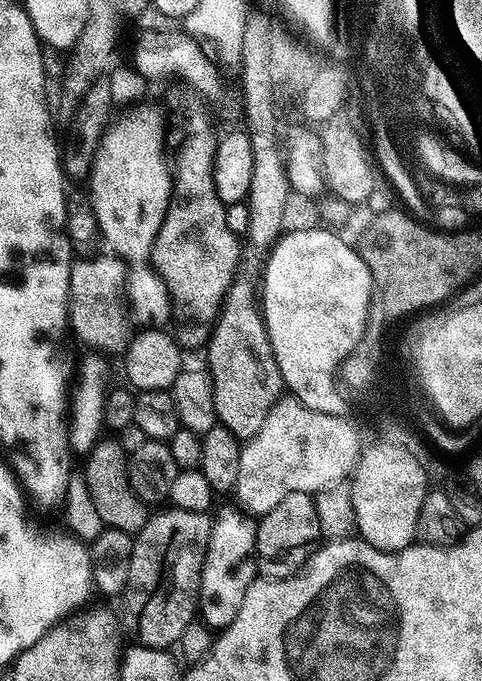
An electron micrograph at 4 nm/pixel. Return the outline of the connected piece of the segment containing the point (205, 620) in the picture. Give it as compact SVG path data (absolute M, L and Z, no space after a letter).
M236 512L230 513L225 520L213 519L204 565L200 571L198 616L205 627L211 630L222 630L234 622L238 606L242 606L242 598L246 598L246 590L258 576L256 561L253 559L257 521Z

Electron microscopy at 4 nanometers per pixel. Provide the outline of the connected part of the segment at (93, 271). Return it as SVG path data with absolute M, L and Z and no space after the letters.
M115 254L105 255L97 260L73 259L68 283L68 324L71 335L73 332L86 347L92 348L88 350L120 354L130 339L130 331L120 314L125 265Z

